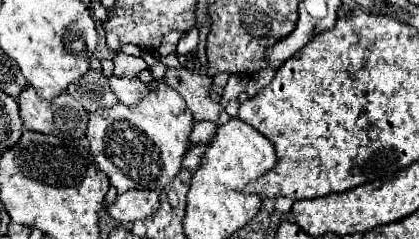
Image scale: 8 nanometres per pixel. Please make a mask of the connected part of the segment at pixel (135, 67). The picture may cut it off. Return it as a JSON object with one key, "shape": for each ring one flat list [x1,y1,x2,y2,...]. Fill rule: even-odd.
{"shape":[[121,51,115,53,113,57,113,75,117,77,137,77,139,71,143,71,147,67,147,63,139,57,133,57,133,55,125,55]]}

